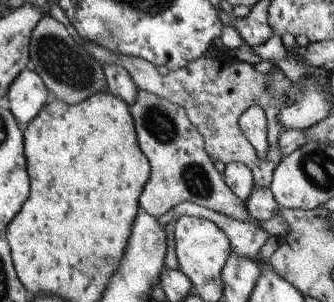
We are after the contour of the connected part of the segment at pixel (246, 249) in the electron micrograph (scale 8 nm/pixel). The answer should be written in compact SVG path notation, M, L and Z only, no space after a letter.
M189 201L176 204L169 214L158 216L157 224L164 227L167 222L173 222L179 215L201 217L214 222L227 236L230 250L252 261L259 259L259 248L270 236L264 228L257 225L258 220L253 217L245 221L236 221Z

